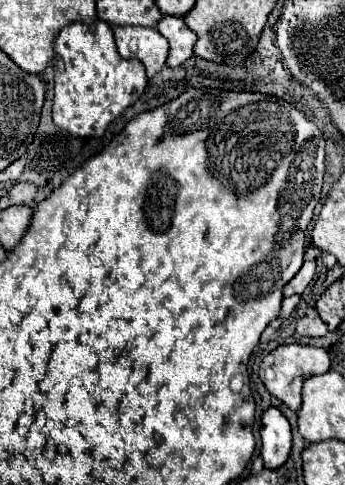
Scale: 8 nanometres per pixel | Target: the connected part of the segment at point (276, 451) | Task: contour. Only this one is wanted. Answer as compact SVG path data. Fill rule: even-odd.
M270 407L262 415L262 459L264 467L268 469L278 469L286 463L290 449L292 449L292 433L290 433L290 423L282 415L278 407Z

